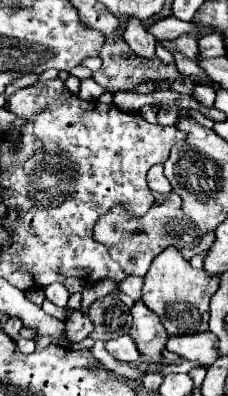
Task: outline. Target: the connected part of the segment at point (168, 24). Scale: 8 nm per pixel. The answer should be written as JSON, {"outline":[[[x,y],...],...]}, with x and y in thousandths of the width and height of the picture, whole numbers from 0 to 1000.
{"outline":[[[724,43],[671,63],[654,63],[654,78],[671,83],[671,93],[689,104],[715,104],[715,98],[776,98],[785,88],[803,83],[829,83],[829,78],[864,78],[873,68],[846,63],[846,58],[811,58],[776,43]]]}

